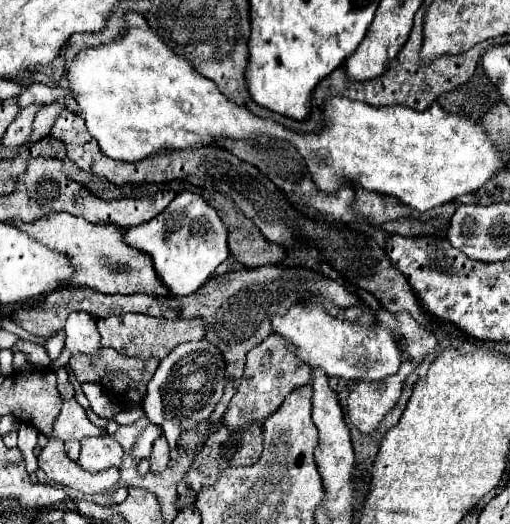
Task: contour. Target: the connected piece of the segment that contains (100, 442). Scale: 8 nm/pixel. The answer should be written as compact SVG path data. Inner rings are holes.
M87 437L81 440L78 462L89 471L101 471L107 467L119 467L123 461L123 449L111 437Z

